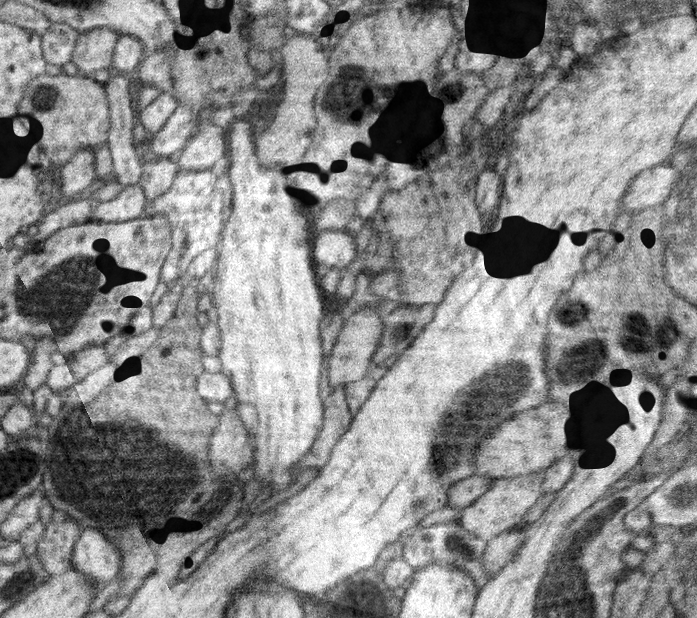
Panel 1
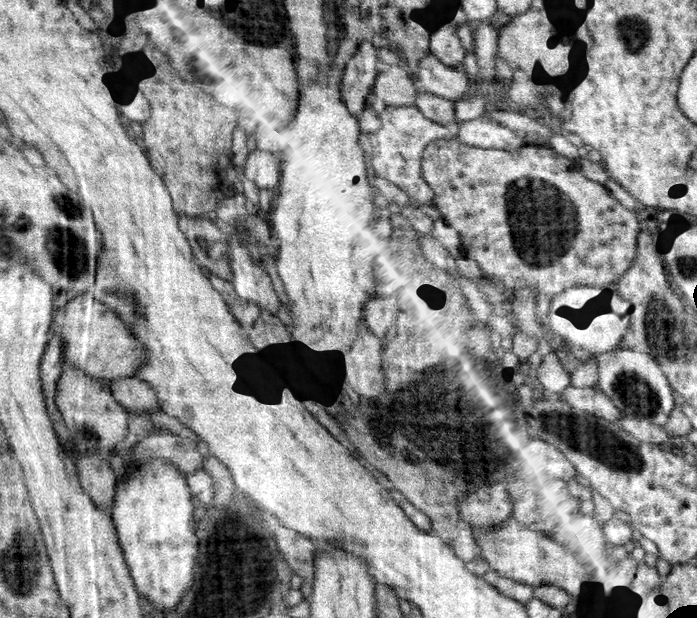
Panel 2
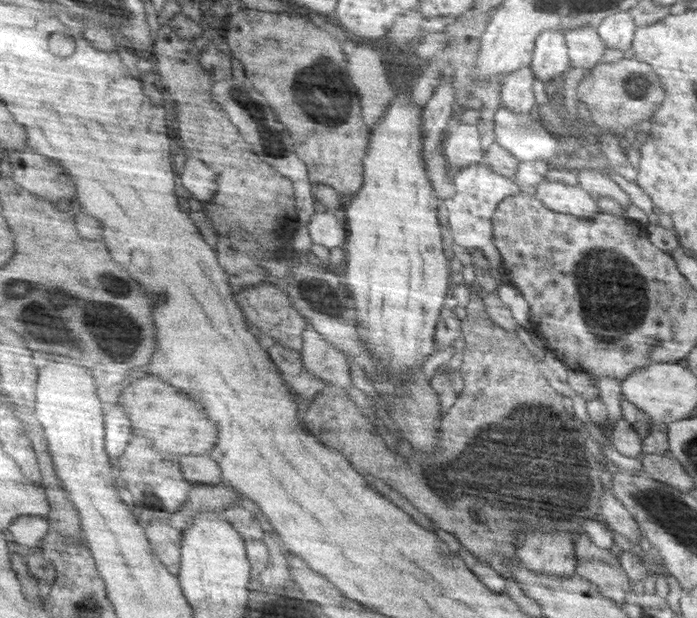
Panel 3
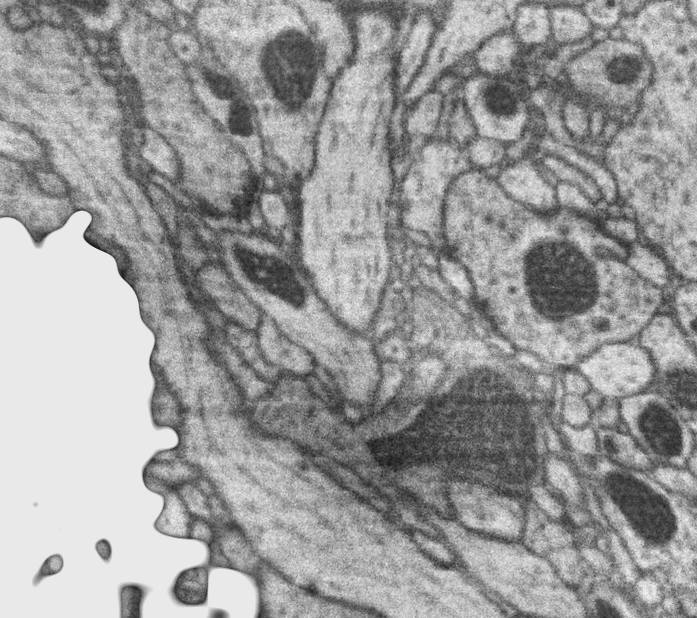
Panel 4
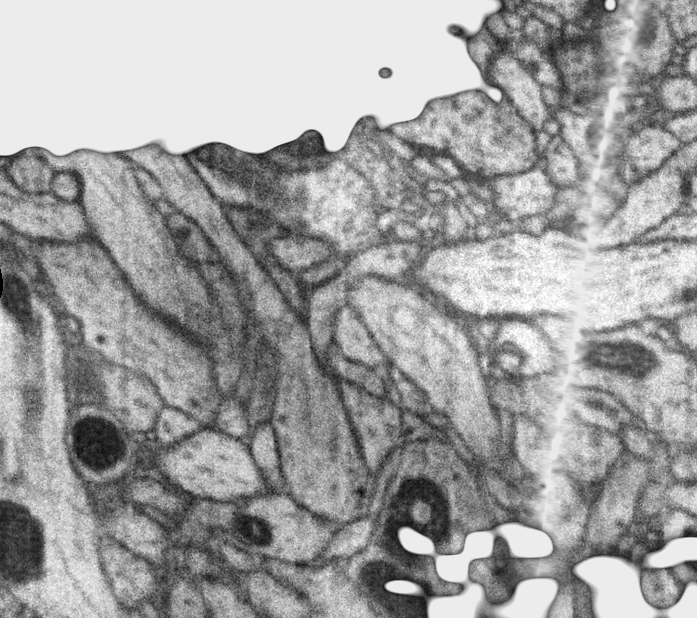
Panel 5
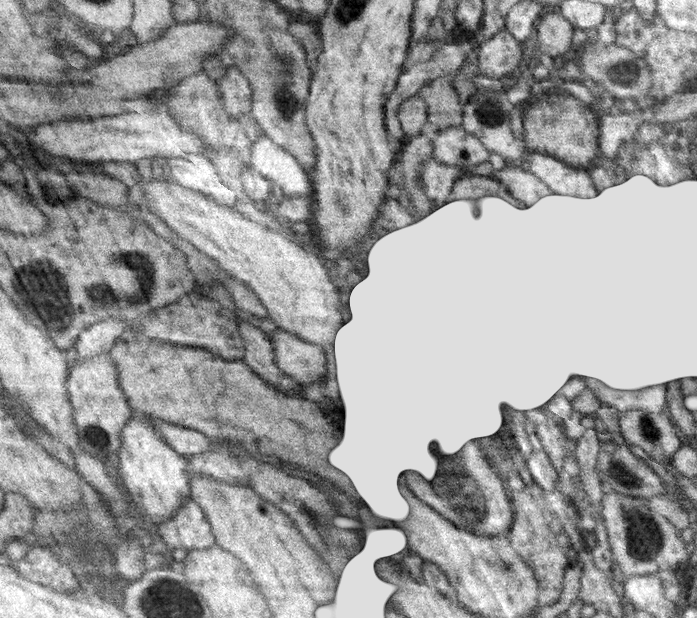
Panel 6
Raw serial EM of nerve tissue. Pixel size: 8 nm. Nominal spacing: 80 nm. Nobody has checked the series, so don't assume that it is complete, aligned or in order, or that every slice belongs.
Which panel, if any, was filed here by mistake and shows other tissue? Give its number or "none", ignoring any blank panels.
none

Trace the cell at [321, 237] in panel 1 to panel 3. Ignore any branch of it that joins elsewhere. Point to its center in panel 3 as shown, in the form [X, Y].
[326, 228]

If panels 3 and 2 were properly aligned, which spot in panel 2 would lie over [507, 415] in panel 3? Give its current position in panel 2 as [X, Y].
[436, 356]

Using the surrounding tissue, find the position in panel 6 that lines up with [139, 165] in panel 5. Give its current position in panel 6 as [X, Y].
[453, 580]

